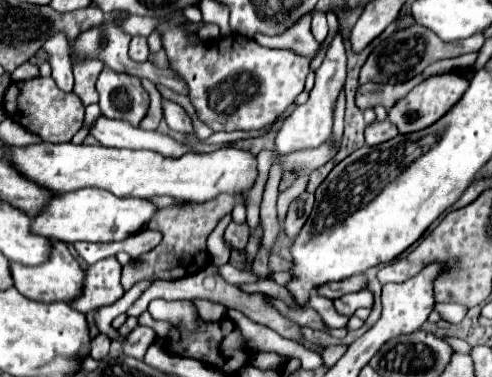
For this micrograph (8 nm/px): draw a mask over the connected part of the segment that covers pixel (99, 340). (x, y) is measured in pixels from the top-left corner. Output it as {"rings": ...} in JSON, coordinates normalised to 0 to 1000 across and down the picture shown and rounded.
{"rings":[[[197,886],[197,891],[189,897],[189,907],[185,907],[181,944],[185,944],[189,955],[209,955],[209,950],[217,944],[217,934],[222,934],[222,912],[226,912],[226,902],[222,902],[213,886]]]}

